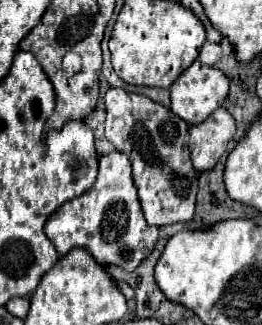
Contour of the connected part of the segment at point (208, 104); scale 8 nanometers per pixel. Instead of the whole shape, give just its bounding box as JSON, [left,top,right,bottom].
[171,60,229,126]

